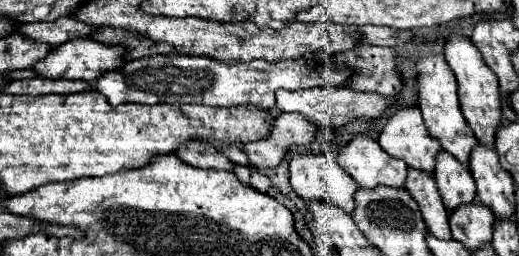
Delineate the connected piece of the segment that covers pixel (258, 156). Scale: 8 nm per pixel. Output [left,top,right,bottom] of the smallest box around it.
[241,113,315,167]

